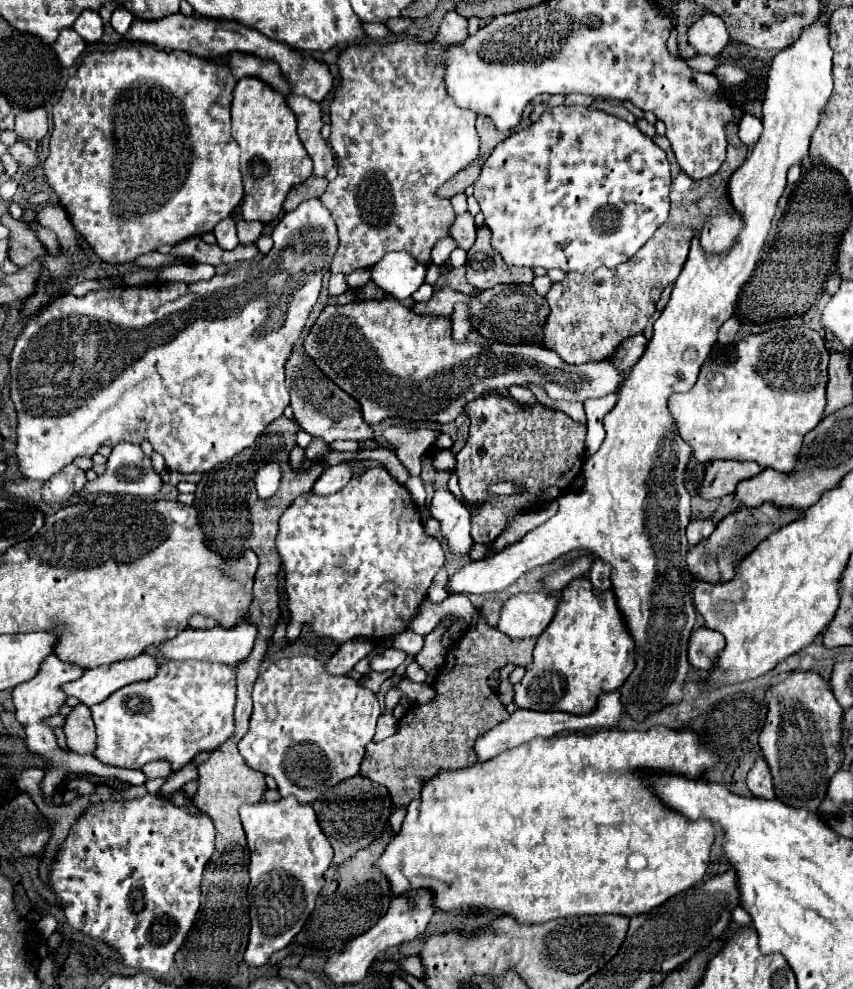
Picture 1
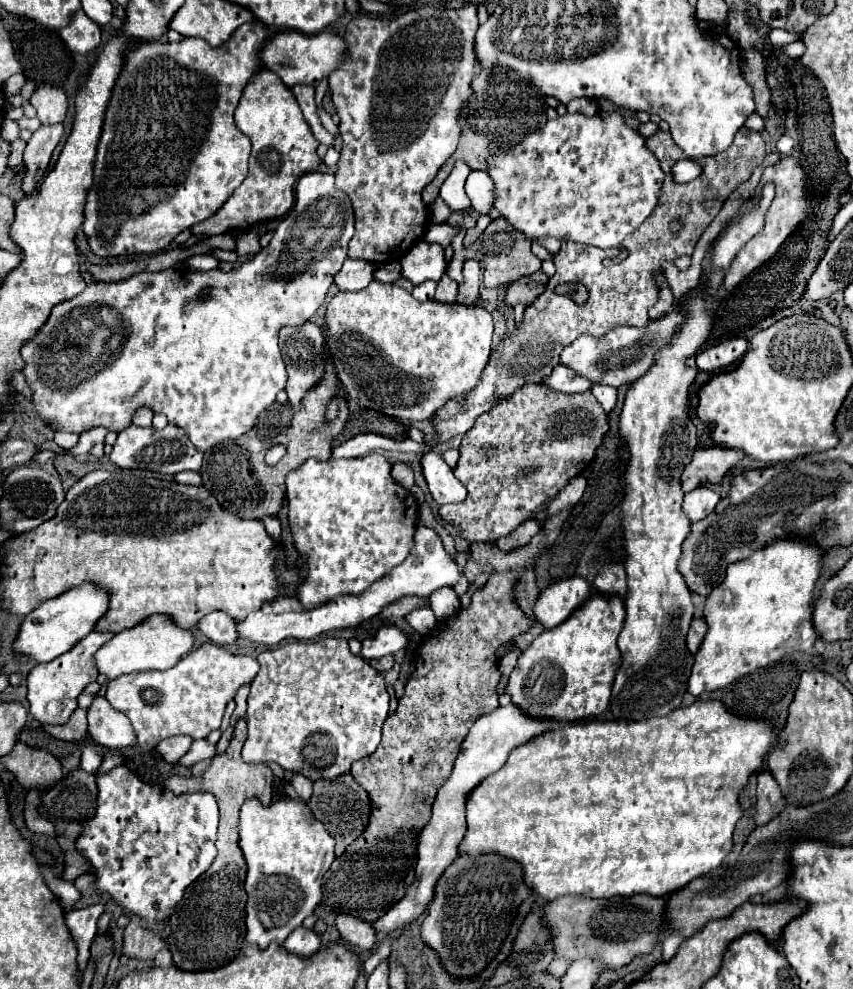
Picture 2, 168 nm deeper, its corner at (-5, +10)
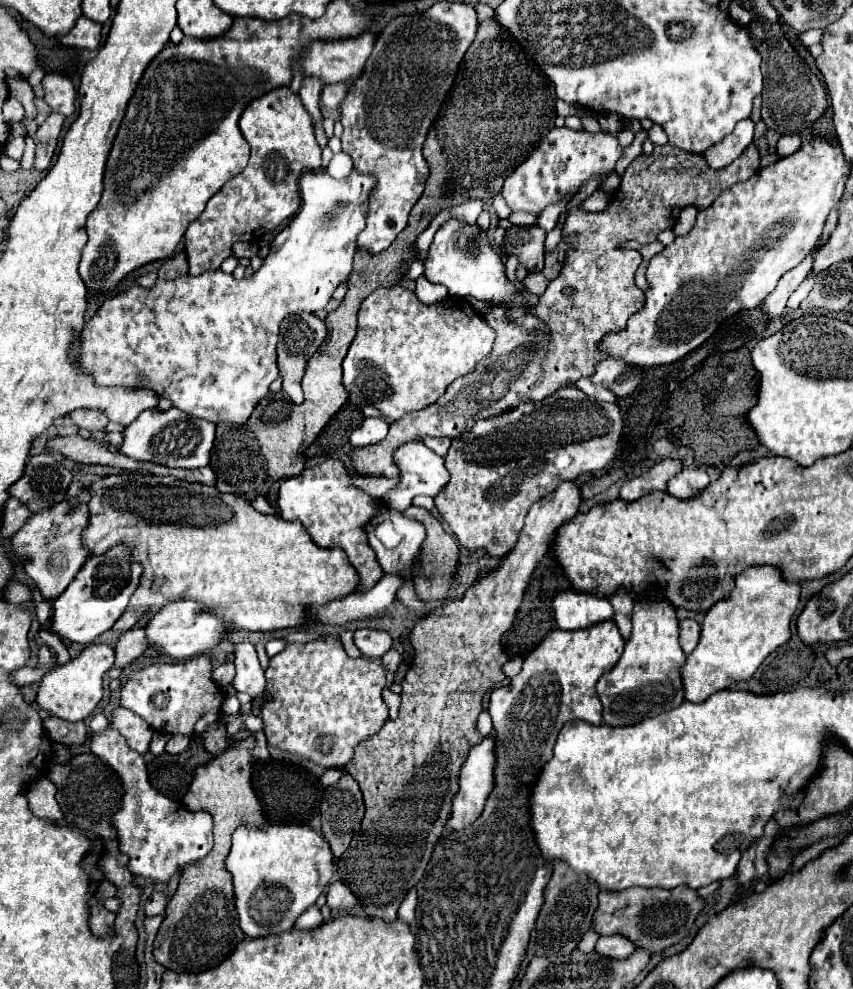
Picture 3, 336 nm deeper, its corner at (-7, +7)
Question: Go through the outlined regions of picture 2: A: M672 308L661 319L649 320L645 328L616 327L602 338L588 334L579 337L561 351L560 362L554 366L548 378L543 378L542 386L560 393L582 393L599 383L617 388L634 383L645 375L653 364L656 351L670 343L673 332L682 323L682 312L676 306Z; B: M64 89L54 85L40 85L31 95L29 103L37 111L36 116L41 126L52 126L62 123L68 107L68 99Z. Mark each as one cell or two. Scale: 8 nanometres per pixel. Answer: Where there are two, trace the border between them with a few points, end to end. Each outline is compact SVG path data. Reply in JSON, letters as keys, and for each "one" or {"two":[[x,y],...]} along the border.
{"A":{"two":[[559,364],[567,366],[580,376],[589,378],[594,383]]},"B":"one"}

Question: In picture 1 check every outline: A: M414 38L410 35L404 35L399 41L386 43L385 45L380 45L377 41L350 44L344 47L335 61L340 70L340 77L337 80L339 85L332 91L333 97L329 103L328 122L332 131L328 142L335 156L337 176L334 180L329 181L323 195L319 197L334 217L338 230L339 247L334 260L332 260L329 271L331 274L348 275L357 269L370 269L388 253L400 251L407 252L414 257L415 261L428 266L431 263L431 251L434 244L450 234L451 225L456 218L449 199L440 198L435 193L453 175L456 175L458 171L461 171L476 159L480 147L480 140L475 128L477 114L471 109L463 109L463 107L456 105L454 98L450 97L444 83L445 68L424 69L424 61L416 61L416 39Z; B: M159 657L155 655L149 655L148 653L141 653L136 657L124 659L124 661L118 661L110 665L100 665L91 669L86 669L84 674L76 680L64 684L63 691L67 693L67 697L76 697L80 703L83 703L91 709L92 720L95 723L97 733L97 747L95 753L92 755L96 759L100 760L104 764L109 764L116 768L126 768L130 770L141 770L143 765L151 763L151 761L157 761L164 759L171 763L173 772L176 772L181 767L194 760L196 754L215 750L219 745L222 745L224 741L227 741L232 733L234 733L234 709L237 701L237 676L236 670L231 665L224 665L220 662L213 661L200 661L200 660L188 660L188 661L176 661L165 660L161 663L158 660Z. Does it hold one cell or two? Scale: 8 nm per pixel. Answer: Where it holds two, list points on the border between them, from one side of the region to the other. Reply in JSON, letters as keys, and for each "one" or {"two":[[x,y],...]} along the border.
{"A":"one","B":{"two":[[162,663],[156,675],[151,679],[131,682],[113,692],[106,699],[89,707]]}}

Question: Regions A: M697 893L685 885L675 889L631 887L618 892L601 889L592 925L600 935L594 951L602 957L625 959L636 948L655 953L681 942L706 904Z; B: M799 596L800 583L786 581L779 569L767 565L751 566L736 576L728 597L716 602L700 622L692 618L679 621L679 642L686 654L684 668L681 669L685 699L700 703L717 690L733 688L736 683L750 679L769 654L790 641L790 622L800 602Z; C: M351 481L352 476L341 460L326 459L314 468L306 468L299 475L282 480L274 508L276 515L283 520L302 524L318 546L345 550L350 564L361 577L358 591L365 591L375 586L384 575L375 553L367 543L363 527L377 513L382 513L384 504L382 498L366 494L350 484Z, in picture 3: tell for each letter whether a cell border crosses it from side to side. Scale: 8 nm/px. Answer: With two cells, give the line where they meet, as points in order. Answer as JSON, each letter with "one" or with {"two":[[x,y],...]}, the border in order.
{"A":{"two":[[600,936],[621,933],[636,947]]},"B":{"two":[[700,622],[698,642],[686,655]]},"C":"one"}

